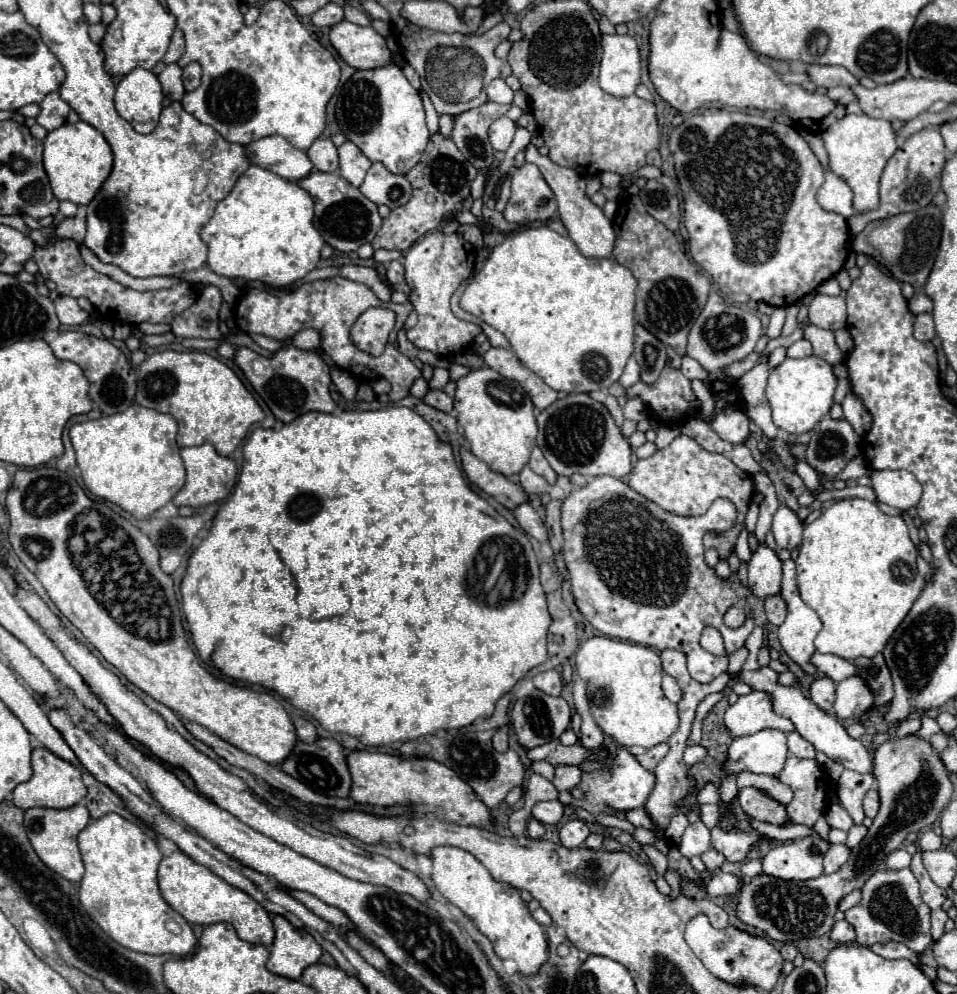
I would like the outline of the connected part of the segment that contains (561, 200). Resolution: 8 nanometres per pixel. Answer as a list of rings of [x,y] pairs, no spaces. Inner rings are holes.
[[[530,143],[526,147],[526,161],[538,165],[540,173],[544,175],[546,183],[550,185],[550,189],[556,195],[558,201],[558,215],[562,219],[562,223],[566,225],[570,239],[578,245],[580,253],[584,257],[612,257],[612,249],[614,249],[614,241],[616,241],[616,233],[612,229],[612,223],[606,219],[606,215],[602,213],[600,207],[596,207],[588,197],[586,197],[586,181],[582,175],[578,175],[574,169],[568,167],[560,167],[556,163],[552,163],[548,157],[540,155],[538,149]]]

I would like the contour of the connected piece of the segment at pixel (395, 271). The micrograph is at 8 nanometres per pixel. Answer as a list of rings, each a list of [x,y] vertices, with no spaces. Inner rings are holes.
[[[392,261],[388,267],[386,267],[386,277],[392,285],[400,285],[404,283],[404,265],[402,261]]]

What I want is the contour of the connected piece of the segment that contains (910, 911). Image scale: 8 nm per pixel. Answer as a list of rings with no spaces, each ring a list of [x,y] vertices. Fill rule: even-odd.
[[[910,869],[876,871],[862,887],[862,901],[846,911],[844,917],[856,931],[860,945],[874,945],[882,941],[904,943],[916,953],[922,953],[930,943],[930,909],[920,899],[920,889]]]

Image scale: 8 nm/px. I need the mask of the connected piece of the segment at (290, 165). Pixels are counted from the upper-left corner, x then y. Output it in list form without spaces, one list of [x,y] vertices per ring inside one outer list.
[[[270,135],[270,137],[250,143],[248,157],[254,165],[274,171],[276,175],[290,179],[290,181],[300,181],[300,179],[308,177],[314,169],[308,155],[304,151],[296,149],[294,145],[290,145],[280,135]]]

